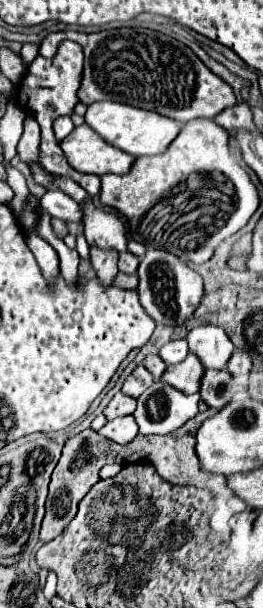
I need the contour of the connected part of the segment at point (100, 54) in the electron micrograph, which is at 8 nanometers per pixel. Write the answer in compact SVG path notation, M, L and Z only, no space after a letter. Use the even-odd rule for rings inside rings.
M146 28L102 30L96 34L52 32L40 44L40 56L54 56L62 40L74 40L84 48L84 74L78 98L82 104L114 100L136 108L164 114L176 122L194 118L214 118L228 106L236 104L232 88L212 74L202 60L182 42Z

